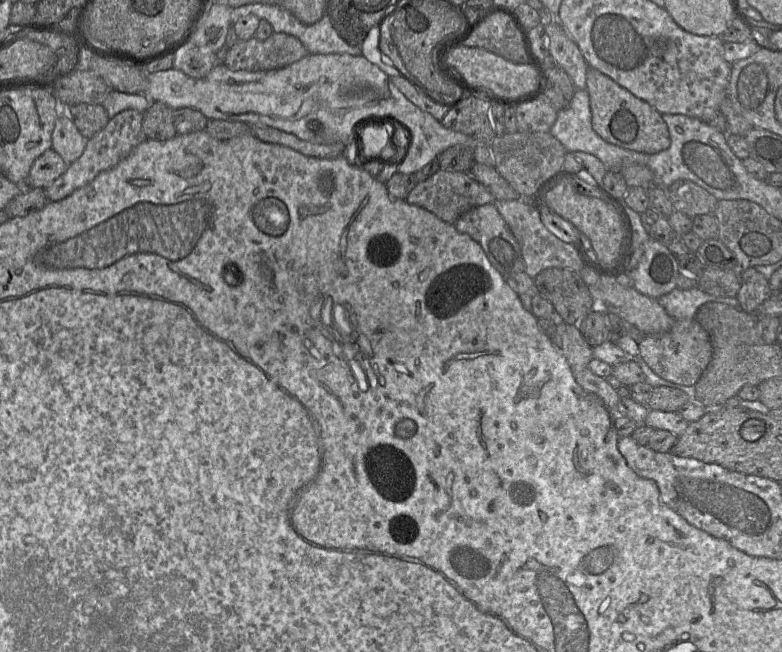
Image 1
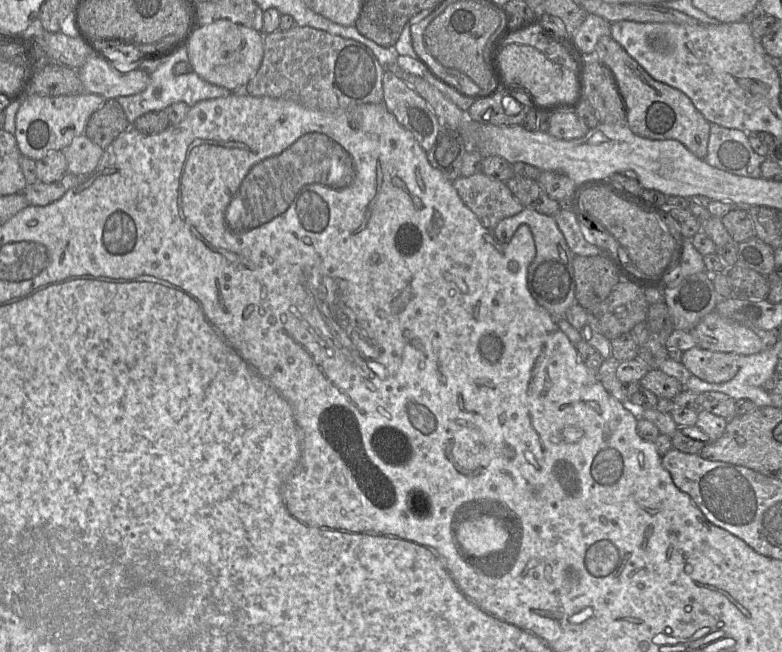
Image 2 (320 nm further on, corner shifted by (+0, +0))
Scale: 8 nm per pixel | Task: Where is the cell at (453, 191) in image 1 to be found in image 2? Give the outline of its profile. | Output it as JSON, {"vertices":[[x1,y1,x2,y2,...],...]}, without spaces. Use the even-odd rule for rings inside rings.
{"vertices":[[482,172,468,177,460,176,452,183,465,205,489,230,494,230,502,219,524,209,506,183]]}

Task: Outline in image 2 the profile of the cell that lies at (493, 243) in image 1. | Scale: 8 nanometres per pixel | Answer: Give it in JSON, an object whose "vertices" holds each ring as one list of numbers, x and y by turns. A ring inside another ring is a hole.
{"vertices":[[526,207,518,214,502,219,494,228,493,234,499,242,507,243,520,225,527,225,530,228,536,248,535,257,527,270,529,291,536,302,553,318,564,318,566,311,577,303,573,271,575,254,568,247,552,215,541,214]]}

